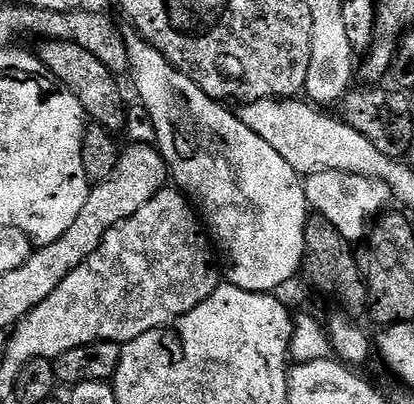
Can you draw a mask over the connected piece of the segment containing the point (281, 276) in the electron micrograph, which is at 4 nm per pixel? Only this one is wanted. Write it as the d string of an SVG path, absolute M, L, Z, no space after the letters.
M134 31L128 32L125 40L129 78L135 84L138 104L148 109L156 129L154 144L167 164L170 180L190 198L214 244L223 248L228 265L228 269L225 269L226 280L254 293L274 294L290 286L305 265L303 252L309 206L301 174L260 135L245 127L234 112L227 110L230 108L226 104L214 101L208 93L201 91L201 87L197 87L197 83L193 83L193 79L167 62L161 50L154 49Z

